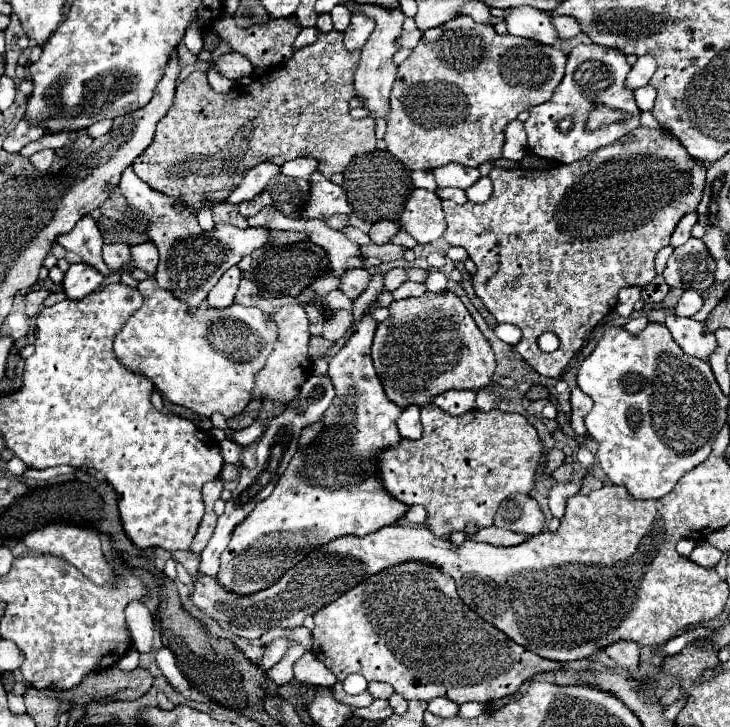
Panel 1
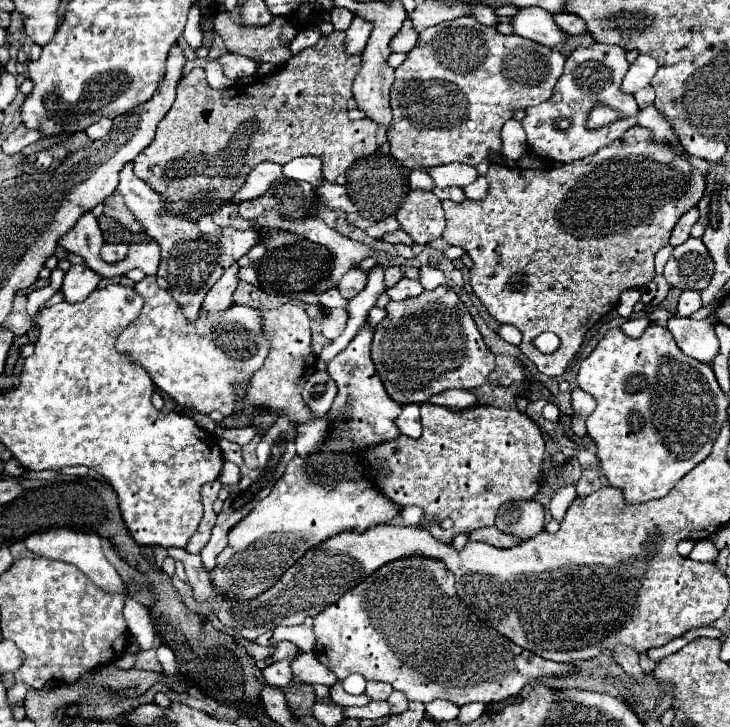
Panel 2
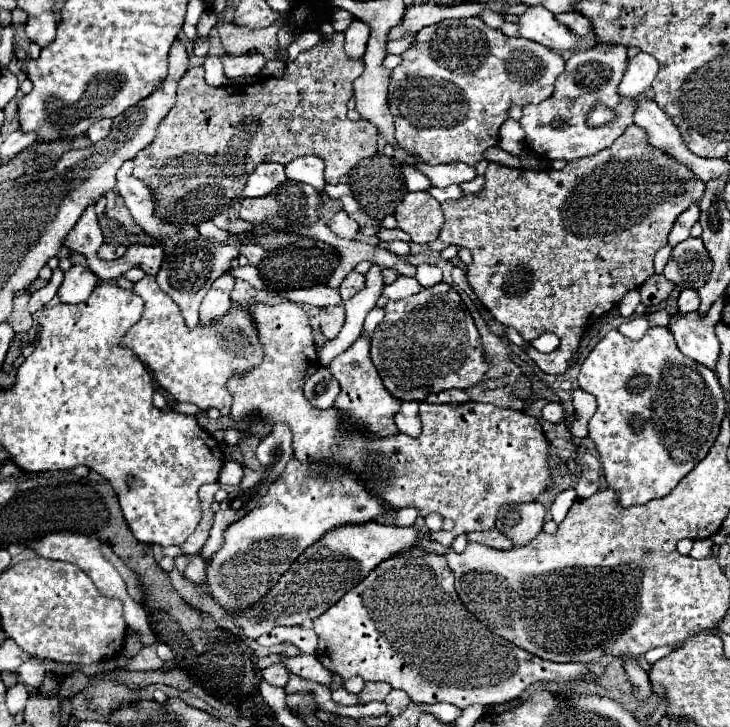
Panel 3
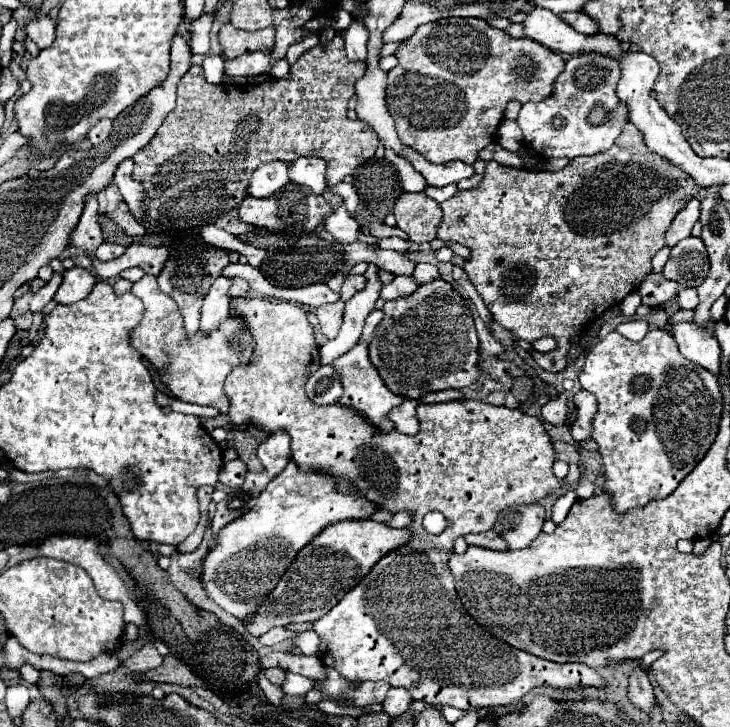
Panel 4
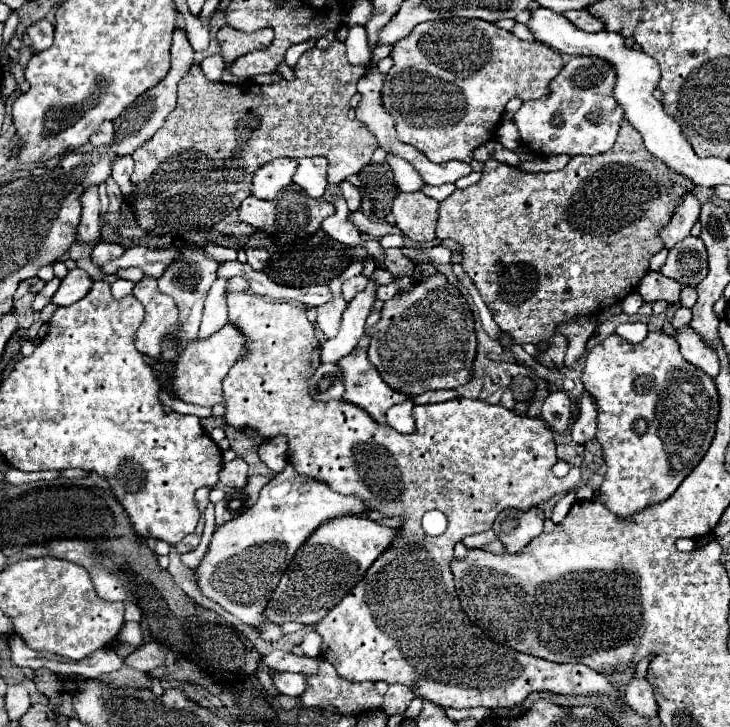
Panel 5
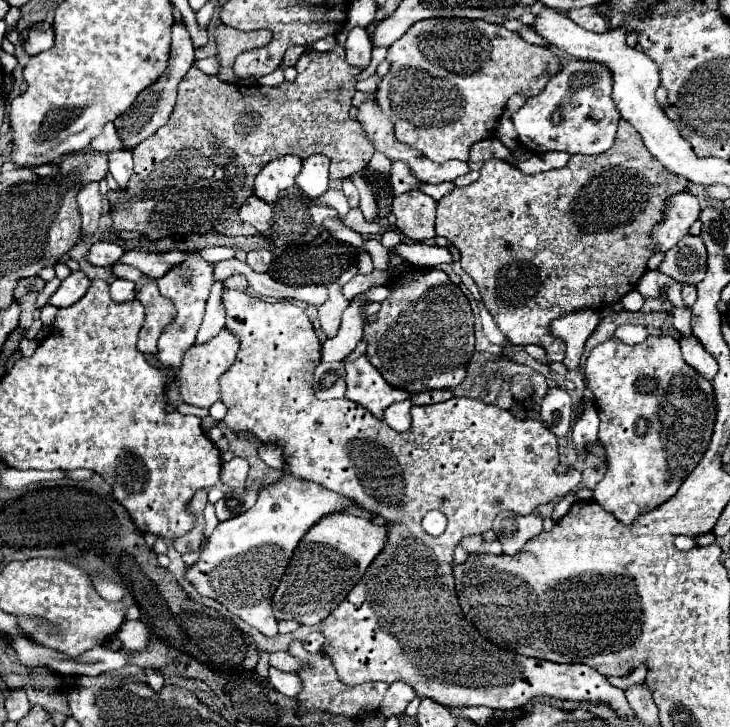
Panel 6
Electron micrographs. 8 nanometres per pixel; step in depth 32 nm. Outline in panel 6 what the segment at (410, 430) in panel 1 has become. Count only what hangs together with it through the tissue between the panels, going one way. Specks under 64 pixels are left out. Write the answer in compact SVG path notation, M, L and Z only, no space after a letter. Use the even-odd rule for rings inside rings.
M404 400L404 402L392 404L384 412L384 422L388 426L392 426L394 430L398 430L398 432L408 432L410 430L410 424L412 424L410 408L412 408L412 400Z

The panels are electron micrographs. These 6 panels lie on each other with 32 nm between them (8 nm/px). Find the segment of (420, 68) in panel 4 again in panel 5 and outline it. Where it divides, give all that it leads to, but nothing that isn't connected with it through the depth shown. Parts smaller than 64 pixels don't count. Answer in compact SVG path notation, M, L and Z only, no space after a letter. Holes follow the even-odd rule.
M434 20L422 22L414 32L394 44L390 54L394 66L386 74L386 84L382 92L384 108L396 122L396 132L400 142L420 150L430 162L442 164L450 160L472 162L474 150L494 138L496 126L504 114L506 102L510 98L536 100L548 94L548 84L558 76L564 62L558 52L552 52L540 42L526 42L512 36L484 20Z

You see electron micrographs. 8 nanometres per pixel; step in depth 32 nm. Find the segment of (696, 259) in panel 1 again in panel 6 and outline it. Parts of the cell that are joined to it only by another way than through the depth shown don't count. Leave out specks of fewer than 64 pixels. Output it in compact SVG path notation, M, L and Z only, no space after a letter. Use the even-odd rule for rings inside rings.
M682 238L672 250L666 252L666 260L660 264L658 270L680 284L696 286L706 274L706 248L702 238Z

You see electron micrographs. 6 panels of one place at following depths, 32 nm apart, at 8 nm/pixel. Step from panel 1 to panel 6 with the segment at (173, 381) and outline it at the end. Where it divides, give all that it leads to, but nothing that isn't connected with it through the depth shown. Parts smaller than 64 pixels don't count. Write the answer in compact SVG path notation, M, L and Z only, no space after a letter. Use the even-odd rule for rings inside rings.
M154 280L144 282L136 290L136 294L138 294L136 298L146 308L146 320L144 320L144 326L140 328L140 334L138 334L138 350L148 352L148 354L156 354L158 352L158 338L160 338L162 330L174 322L176 308L170 298L162 296L158 292L158 286ZM222 328L220 334L214 336L208 344L192 344L186 350L186 354L182 356L180 372L176 376L178 392L180 392L182 400L186 404L194 404L194 406L202 406L202 408L210 408L214 402L218 402L220 400L218 378L234 364L238 348L240 348L240 340L236 340L236 336L232 332L228 332L228 328Z

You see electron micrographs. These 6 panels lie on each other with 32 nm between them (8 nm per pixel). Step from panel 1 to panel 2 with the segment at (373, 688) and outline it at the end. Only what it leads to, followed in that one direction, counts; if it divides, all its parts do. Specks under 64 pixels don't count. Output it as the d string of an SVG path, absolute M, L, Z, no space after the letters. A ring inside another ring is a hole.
M368 682L366 686L366 694L372 698L372 700L386 700L390 694L392 694L392 686L384 682Z

